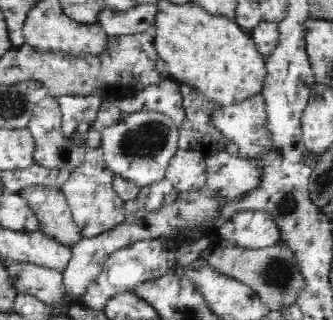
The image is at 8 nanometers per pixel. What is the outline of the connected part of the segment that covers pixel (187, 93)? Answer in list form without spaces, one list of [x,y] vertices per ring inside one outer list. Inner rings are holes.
[[[181,83],[179,88],[185,113],[182,122],[177,126],[179,148],[195,150],[205,156],[224,151],[224,139],[208,124],[208,116],[215,107],[193,87]]]

